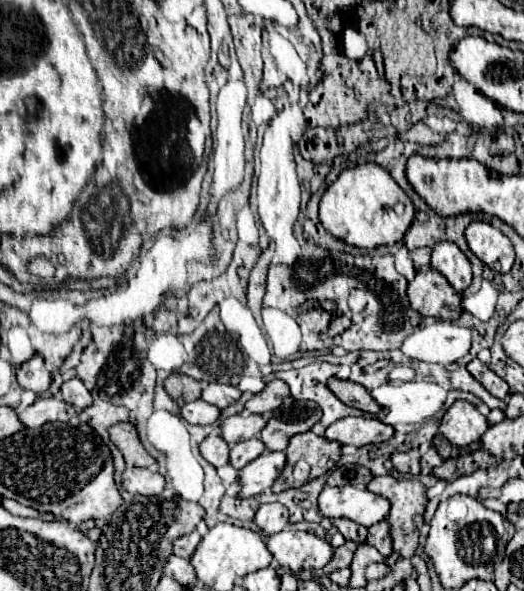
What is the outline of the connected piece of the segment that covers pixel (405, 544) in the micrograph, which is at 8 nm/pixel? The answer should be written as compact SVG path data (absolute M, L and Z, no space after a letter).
M381 475L381 477L373 477L367 483L367 489L371 493L377 493L381 497L387 497L391 501L391 511L387 515L387 523L391 529L391 541L393 541L393 561L399 559L411 559L415 555L417 549L417 539L419 539L419 527L421 527L421 519L417 519L417 515L423 515L425 505L427 505L427 497L425 497L425 487L417 481L417 479L393 479L391 475Z

